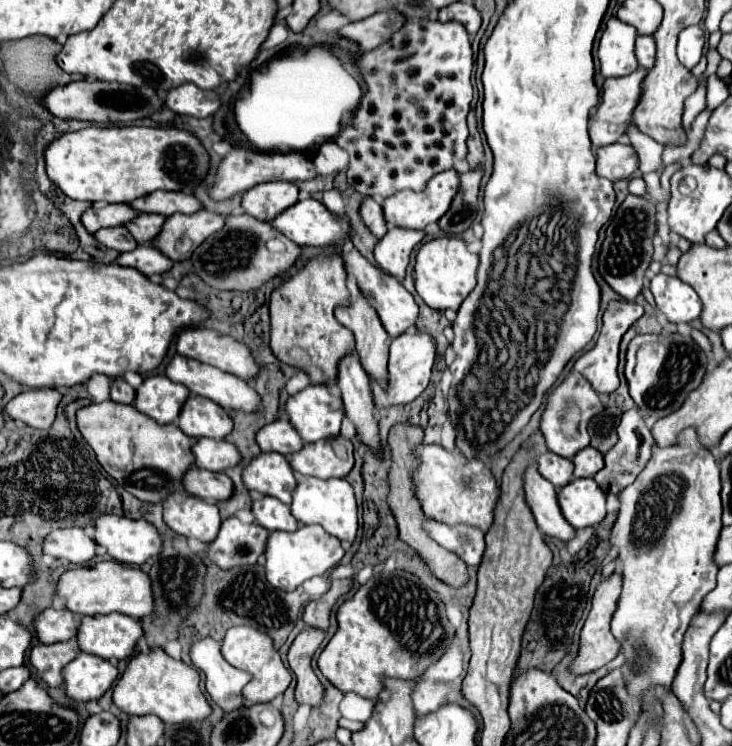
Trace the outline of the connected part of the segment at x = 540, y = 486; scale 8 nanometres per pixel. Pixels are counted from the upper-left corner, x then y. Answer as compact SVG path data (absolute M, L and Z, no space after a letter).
M530 462L524 474L524 494L526 494L526 504L530 506L536 524L544 534L564 542L574 538L576 530L564 520L560 512L554 484L538 474L538 466L534 462Z

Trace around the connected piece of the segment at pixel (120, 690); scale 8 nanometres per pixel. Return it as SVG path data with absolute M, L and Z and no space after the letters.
M154 646L150 652L138 652L130 658L124 674L118 678L112 694L114 704L128 716L156 714L166 724L186 720L204 720L212 710L200 690L200 674L182 660L170 658L162 648Z

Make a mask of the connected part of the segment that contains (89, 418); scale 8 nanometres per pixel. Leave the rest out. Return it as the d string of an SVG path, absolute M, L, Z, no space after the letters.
M112 400L84 406L76 412L78 430L92 446L100 466L132 496L144 502L160 502L168 494L182 494L182 476L192 466L190 446L196 442L174 424L158 424L134 406Z

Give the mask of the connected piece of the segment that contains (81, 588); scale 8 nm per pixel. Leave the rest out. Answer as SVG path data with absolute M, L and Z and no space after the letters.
M114 560L64 572L56 584L56 596L66 600L66 608L80 616L122 612L132 618L144 618L154 610L148 574L128 564L118 564Z

